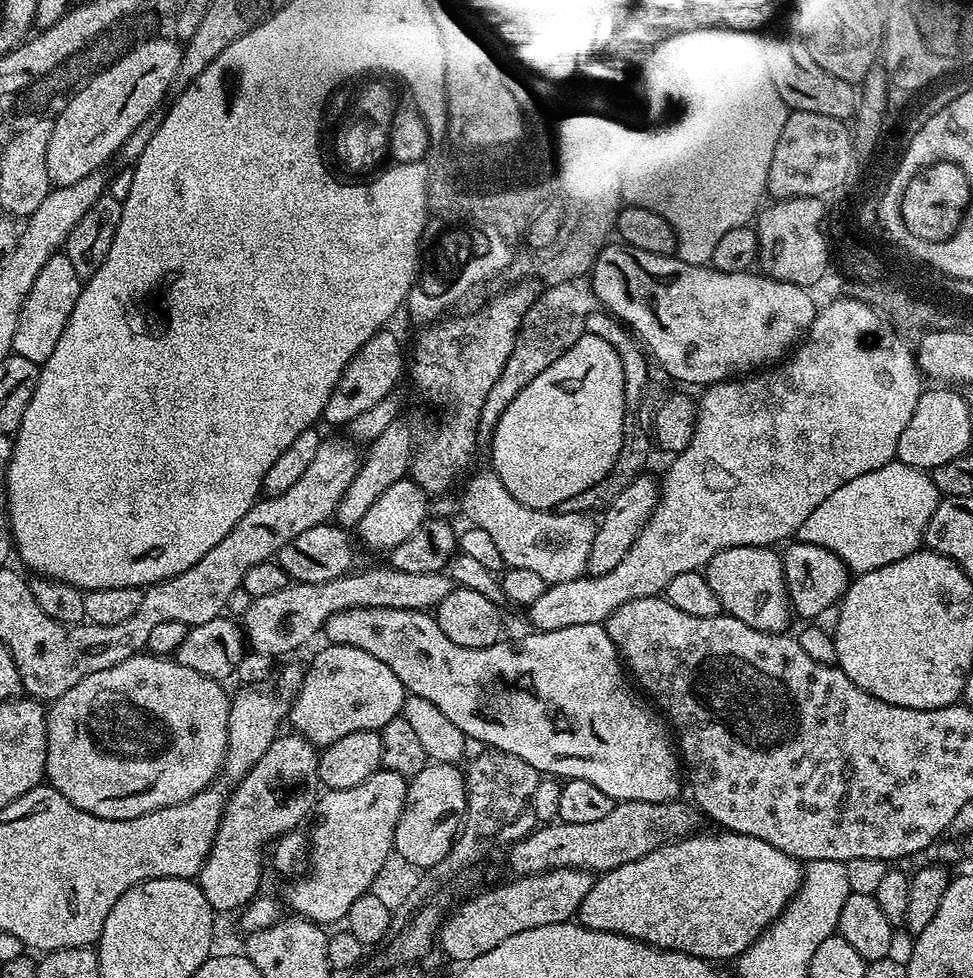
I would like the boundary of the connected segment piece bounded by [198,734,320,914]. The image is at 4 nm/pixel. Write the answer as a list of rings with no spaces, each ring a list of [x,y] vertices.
[[[299,734],[277,735],[274,742],[254,762],[247,774],[231,789],[224,805],[224,814],[220,819],[218,834],[212,843],[210,854],[206,862],[200,867],[198,883],[202,894],[206,894],[206,902],[210,902],[213,913],[232,912],[242,910],[251,900],[255,900],[261,891],[260,879],[264,876],[266,868],[266,849],[280,836],[299,829],[300,820],[308,816],[308,811],[313,811],[318,800],[318,773],[320,770],[320,757],[315,744]]]

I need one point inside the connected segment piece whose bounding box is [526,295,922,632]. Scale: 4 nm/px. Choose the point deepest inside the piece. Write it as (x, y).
(765, 451)

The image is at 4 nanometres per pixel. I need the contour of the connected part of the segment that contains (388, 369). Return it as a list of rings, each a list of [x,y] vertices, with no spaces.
[[[381,330],[354,354],[354,358],[346,366],[342,378],[336,384],[332,397],[326,402],[323,423],[347,426],[358,414],[378,406],[386,394],[397,391],[400,375],[406,372],[406,348],[400,345],[400,340],[389,330]]]

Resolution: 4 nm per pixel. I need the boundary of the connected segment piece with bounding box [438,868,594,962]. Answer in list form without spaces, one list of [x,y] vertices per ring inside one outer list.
[[[555,868],[529,876],[508,878],[497,888],[488,888],[473,900],[460,904],[452,913],[443,917],[438,933],[438,948],[452,960],[467,962],[494,950],[498,942],[522,934],[522,930],[534,930],[534,926],[567,924],[579,913],[582,898],[590,894],[594,883],[593,873],[584,868]]]

